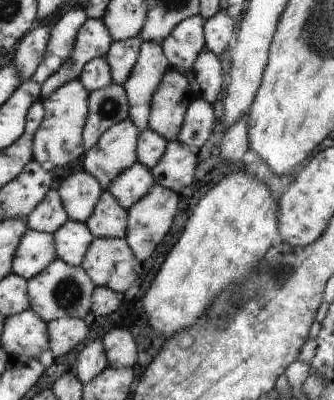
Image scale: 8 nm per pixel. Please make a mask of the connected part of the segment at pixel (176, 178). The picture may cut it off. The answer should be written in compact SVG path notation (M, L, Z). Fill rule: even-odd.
M181 141L168 142L168 149L164 158L160 160L151 172L153 179L162 186L175 192L190 186L194 180L194 168L196 168L196 156L190 152L188 145Z

